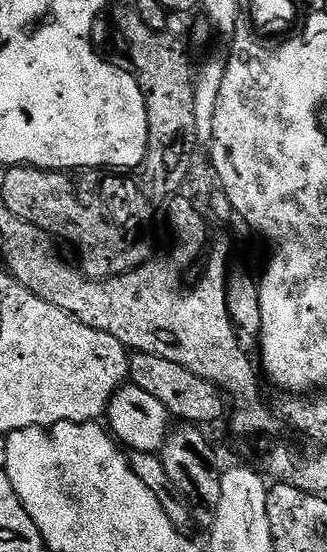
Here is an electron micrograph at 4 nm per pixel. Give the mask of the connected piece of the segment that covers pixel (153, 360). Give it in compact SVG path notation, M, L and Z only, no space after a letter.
M134 353L129 359L128 381L134 386L143 388L143 392L155 396L163 408L167 408L174 419L185 424L206 424L217 422L225 414L226 395L218 390L215 384L195 376L183 364L175 364L175 360L163 360L163 356Z

